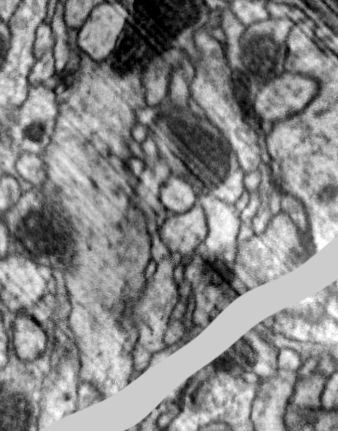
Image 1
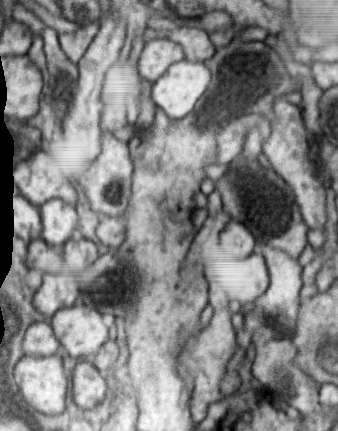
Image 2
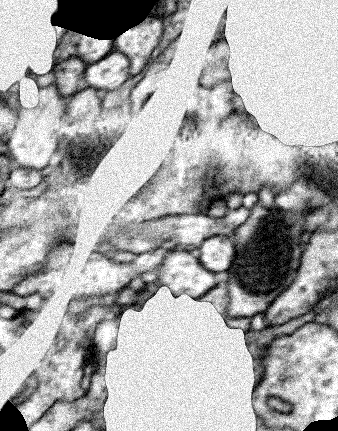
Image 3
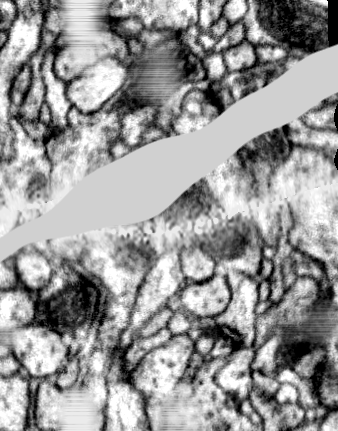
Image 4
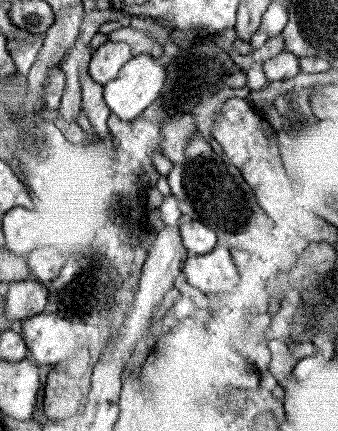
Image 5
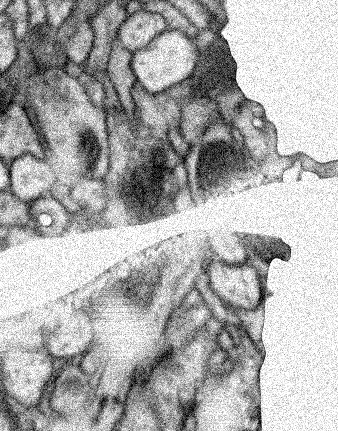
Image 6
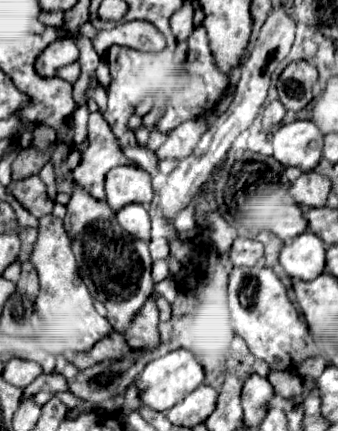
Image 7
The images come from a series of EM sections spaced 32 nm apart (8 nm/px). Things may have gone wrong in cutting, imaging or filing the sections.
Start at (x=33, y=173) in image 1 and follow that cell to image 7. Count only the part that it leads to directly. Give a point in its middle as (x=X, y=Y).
(x=246, y=251)

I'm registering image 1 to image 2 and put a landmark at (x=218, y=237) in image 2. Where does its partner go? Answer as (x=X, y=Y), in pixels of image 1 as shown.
(x=158, y=192)

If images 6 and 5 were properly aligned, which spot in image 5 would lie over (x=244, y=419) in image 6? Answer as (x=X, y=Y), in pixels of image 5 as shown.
(x=243, y=376)

